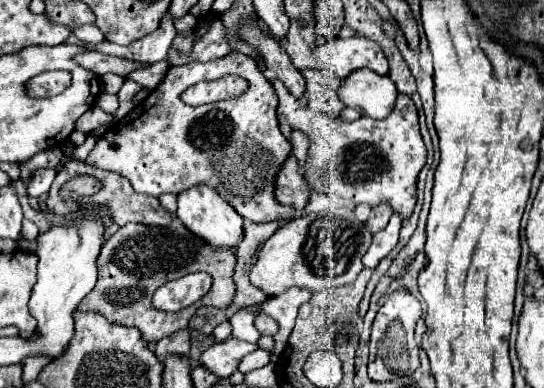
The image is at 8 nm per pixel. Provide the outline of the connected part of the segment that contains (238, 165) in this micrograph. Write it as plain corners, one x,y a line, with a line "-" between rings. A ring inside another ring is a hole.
232,52
220,60
212,62
188,62
182,66
170,66
164,80
144,98
128,116
124,116
116,126
112,126
100,140
94,150
88,154
86,162
96,164
104,170
118,172
128,178
138,194
160,198
162,194
180,194
192,186
212,186
246,222
288,222
296,216
290,206
284,206
276,200
276,176
282,164
292,156
292,146
284,138
276,118
278,96
274,94
272,84
264,78
258,64
238,52
-
236,74
250,82
250,90
234,100
220,100
216,104
188,106
182,102
180,94
202,80
218,80
222,76

